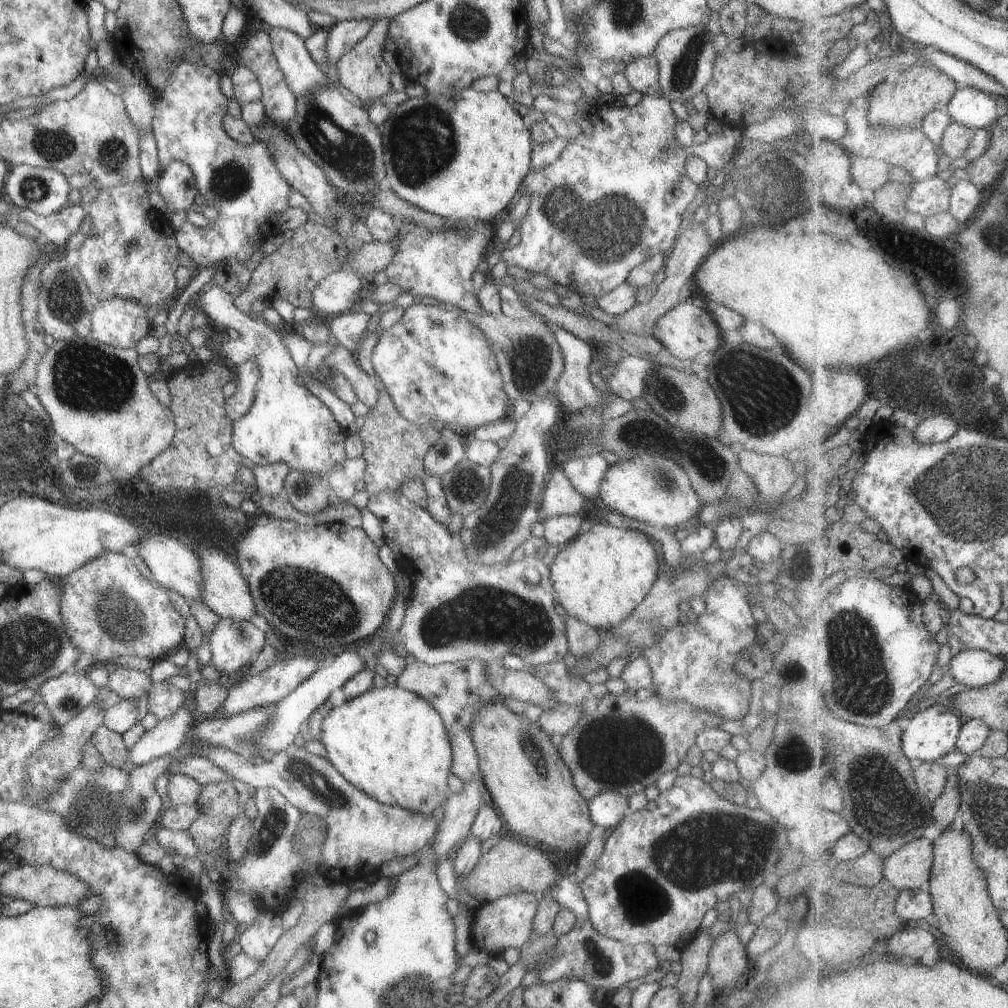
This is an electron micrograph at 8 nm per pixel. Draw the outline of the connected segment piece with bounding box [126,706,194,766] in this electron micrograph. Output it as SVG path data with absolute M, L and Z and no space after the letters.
M186 706L157 721L155 727L144 732L131 748L126 749L126 762L139 766L157 757L173 754L184 742L193 721Z

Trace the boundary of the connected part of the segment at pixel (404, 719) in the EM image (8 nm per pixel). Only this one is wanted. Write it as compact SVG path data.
M396 684L369 690L333 707L320 724L320 742L333 768L359 791L384 805L401 807L412 813L431 816L450 795L446 789L452 763L449 739L442 720L429 703Z

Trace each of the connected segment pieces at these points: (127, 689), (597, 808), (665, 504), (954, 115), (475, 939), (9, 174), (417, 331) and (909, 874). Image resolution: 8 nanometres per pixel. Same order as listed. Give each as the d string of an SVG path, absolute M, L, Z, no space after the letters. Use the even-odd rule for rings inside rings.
M116 667L108 674L106 688L121 699L137 699L149 692L152 685L148 671Z
M605 791L589 800L588 815L596 830L613 829L629 812L627 799L616 792Z
M645 454L619 459L601 477L599 500L609 511L656 528L676 530L689 525L701 507L688 476L677 462L663 455Z
M959 88L947 106L952 122L972 129L991 129L998 120L997 102L979 89Z
M519 891L482 903L470 924L470 945L489 957L499 957L509 947L520 948L532 934L532 920L537 908L533 893Z
M16 164L9 166L5 173L2 196L9 205L15 204L16 207L30 210L36 215L50 215L69 203L67 194L70 190L67 179L56 170Z
M403 301L402 316L386 330L379 332L370 354L375 375L382 382L395 410L407 422L422 425L443 422L452 432L469 432L481 425L505 419L509 398L505 394L498 362L483 333L468 319L466 311L447 305L423 305Z
M923 837L908 842L885 860L885 878L898 890L919 889L930 882L934 860L934 841Z

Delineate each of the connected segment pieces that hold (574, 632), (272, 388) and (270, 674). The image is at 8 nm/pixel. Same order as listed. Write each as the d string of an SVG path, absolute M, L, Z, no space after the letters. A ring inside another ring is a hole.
M569 615L563 616L568 659L589 657L600 641L601 633L587 627Z
M208 285L198 293L196 310L203 312L214 328L220 325L224 330L233 328L237 331L238 339L225 339L217 347L219 360L233 367L243 361L252 360L258 368L253 402L241 418L232 422L230 443L235 452L241 457L244 456L247 460L251 460L255 465L283 463L289 471L302 472L326 480L330 469L340 465L346 459L344 440L347 433L340 427L340 424L337 424L329 409L317 397L309 393L303 385L297 384L295 377L298 375L298 370L290 352L277 334L277 328L254 318L251 314L243 314L234 305L234 298L218 285Z
M293 656L293 658L285 658L280 662L275 661L265 670L249 678L243 678L229 688L225 700L219 708L220 714L231 716L258 706L273 705L288 692L291 692L300 682L303 682L303 679L306 679L321 664L314 657L305 658L305 656Z

